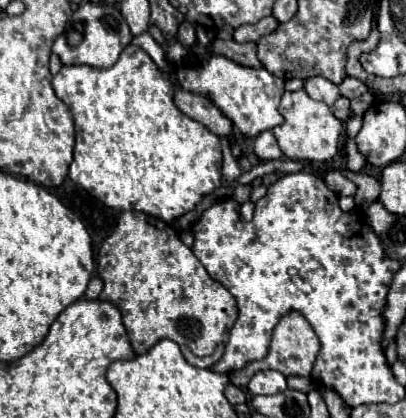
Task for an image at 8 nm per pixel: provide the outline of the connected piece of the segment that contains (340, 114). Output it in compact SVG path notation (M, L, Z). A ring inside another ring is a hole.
M339 97L331 109L333 109L333 115L337 119L341 119L341 121L347 121L349 115L351 115L351 111L349 111L349 99L347 97Z

